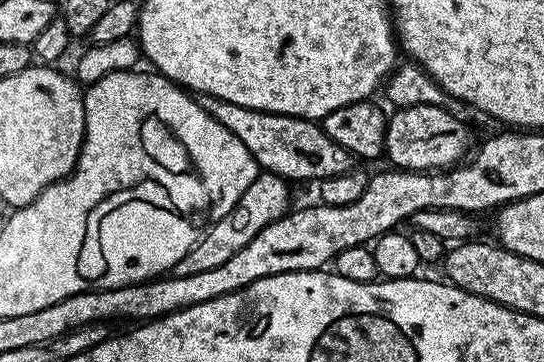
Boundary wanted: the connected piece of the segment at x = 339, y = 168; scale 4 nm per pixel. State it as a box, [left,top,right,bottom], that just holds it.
[198,94,353,183]

